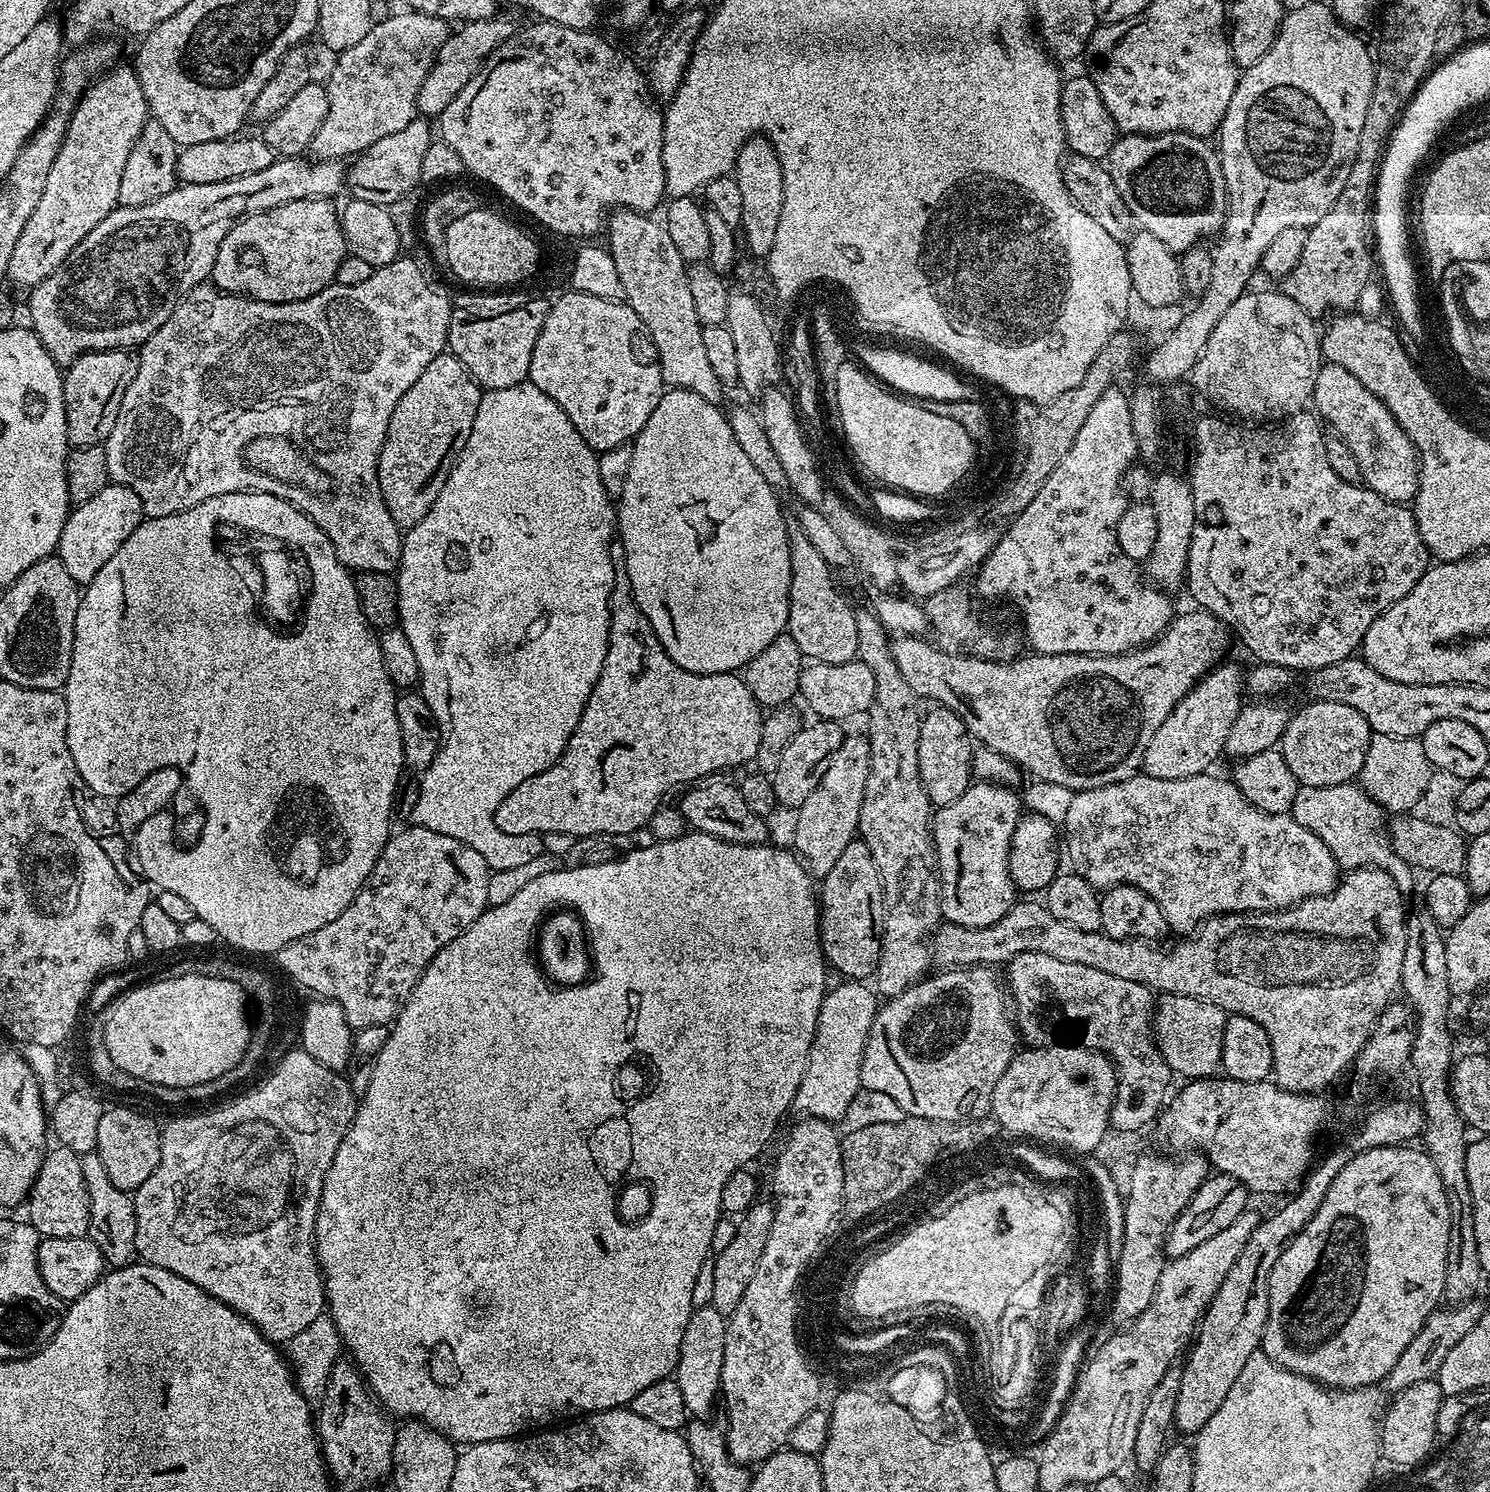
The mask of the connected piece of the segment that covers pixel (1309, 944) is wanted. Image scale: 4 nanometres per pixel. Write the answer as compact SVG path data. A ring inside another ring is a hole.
M1363 867L1356 868L1352 871L1345 871L1341 875L1336 889L1333 892L1328 892L1325 896L1311 896L1303 900L1301 904L1293 904L1290 908L1277 908L1275 912L1227 912L1224 916L1210 916L1203 924L1197 927L1196 931L1185 935L1183 938L1177 942L1173 948L1160 948L1164 946L1153 946L1149 941L1146 940L1115 940L1110 938L1103 930L1098 932L1083 932L1078 930L1078 926L1070 926L1066 922L1058 922L1058 918L1054 918L1054 914L1050 914L1050 910L1043 903L1037 902L1035 904L1035 899L1024 898L1019 902L1013 904L1012 909L1008 911L1002 918L998 918L998 922L994 922L994 926L986 926L985 928L967 928L966 926L958 926L957 924L950 924L947 922L941 923L940 927L936 929L934 935L930 940L930 956L934 961L935 967L940 970L947 970L949 968L971 968L973 966L997 966L996 964L1003 965L1005 962L1012 960L1018 954L1026 954L1027 952L1037 952L1038 954L1050 954L1050 958L1062 958L1062 962L1078 962L1082 966L1094 966L1094 970L1102 970L1102 974L1114 974L1117 978L1126 978L1126 982L1138 982L1139 984L1144 984L1147 988L1152 989L1153 993L1156 994L1167 994L1169 996L1189 996L1190 998L1198 998L1199 1000L1209 1000L1214 1002L1214 1006L1221 1008L1226 1014L1231 1014L1234 1016L1245 1016L1246 1018L1254 1018L1254 1022L1258 1022L1258 1026L1262 1026L1266 1030L1266 1034L1270 1038L1270 1046L1272 1047L1272 1075L1271 1079L1275 1084L1282 1090L1287 1092L1302 1092L1305 1094L1320 1094L1323 1093L1323 1088L1327 1084L1332 1084L1340 1076L1340 1071L1344 1067L1351 1065L1355 1061L1356 1056L1364 1049L1364 1043L1368 1041L1368 1037L1372 1035L1372 1030L1376 1026L1377 1020L1380 1019L1380 1015L1384 1013L1384 1009L1388 1007L1389 1004L1393 1003L1395 994L1397 995L1398 989L1400 988L1400 967L1402 966L1402 954L1406 954L1406 938L1408 937L1408 926L1406 923L1406 907L1404 908L1405 897L1402 895L1401 888L1394 882L1394 878L1390 874L1384 872L1383 868L1379 867Z

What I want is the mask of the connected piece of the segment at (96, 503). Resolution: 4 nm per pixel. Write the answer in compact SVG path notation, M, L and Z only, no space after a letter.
M109 482L105 488L98 490L98 494L94 494L94 498L75 505L69 511L55 555L60 557L62 566L66 566L70 578L74 578L76 584L87 586L94 574L98 574L98 570L102 570L102 566L114 558L118 546L122 546L122 542L134 534L145 518L138 494L126 486Z

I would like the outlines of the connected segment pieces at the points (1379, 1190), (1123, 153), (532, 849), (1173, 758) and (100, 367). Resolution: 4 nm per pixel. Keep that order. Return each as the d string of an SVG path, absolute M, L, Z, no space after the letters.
M1401 1146L1355 1153L1352 1160L1338 1172L1338 1178L1334 1178L1330 1190L1326 1190L1326 1198L1322 1206L1318 1206L1318 1214L1314 1214L1308 1225L1284 1247L1282 1258L1278 1258L1278 1262L1274 1262L1274 1270L1270 1270L1270 1302L1262 1351L1278 1366L1330 1388L1343 1390L1379 1385L1390 1370L1394 1370L1394 1362L1398 1362L1402 1350L1410 1346L1410 1338L1414 1338L1414 1334L1422 1330L1426 1318L1441 1307L1446 1282L1446 1250L1449 1246L1450 1205L1446 1202L1442 1178L1438 1178L1438 1170L1434 1162L1430 1162L1427 1152L1416 1146Z
M1167 132L1157 136L1124 134L1117 139L1106 157L1110 178L1114 178L1114 186L1118 186L1118 194L1122 194L1122 202L1126 202L1133 221L1177 254L1197 247L1207 236L1215 237L1228 215L1228 191L1220 165L1220 154L1208 143L1205 137L1191 136L1185 132Z
M531 382L485 391L480 397L478 414L474 414L470 438L466 438L466 446L456 457L456 464L438 498L434 498L430 514L426 514L418 526L407 529L402 536L400 566L394 573L398 586L398 627L406 634L418 657L418 691L426 698L426 706L434 710L434 718L440 727L440 749L434 762L430 762L428 769L420 776L418 806L414 806L410 820L413 825L426 830L438 830L446 834L446 838L458 838L458 842L466 842L478 850L482 858L486 858L489 869L496 874L524 868L543 854L544 844L540 841L543 839L539 835L502 834L494 822L494 814L498 806L502 806L502 798L506 798L514 786L522 786L526 778L542 774L542 770L550 767L564 753L606 662L610 594L614 586L614 562L610 558L610 546L617 526L613 497L606 494L602 477L598 474L597 455L582 438L582 434L574 430L574 422L566 418L562 406L558 406L554 398L542 394L542 390L538 390L538 386Z
M1221 663L1212 671L1207 672L1204 679L1198 680L1195 688L1191 688L1178 702L1178 706L1174 706L1174 710L1168 715L1166 722L1162 722L1162 726L1158 726L1158 734L1154 734L1154 738L1150 738L1150 746L1146 746L1144 751L1143 775L1163 780L1203 776L1211 769L1208 767L1219 756L1225 755L1224 747L1226 746L1226 738L1230 738L1230 726L1234 726L1234 718L1238 718L1241 707L1246 700L1245 669L1228 663Z
M107 348L87 352L67 365L64 377L64 405L66 406L66 430L72 448L103 445L110 430L114 430L114 418L118 418L118 406L122 406L122 394L136 373L138 360L131 351Z

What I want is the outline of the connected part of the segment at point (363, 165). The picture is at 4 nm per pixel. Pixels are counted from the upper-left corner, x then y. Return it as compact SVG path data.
M424 118L412 120L410 126L405 126L398 134L378 138L374 146L359 153L346 168L347 191L352 191L351 195L362 202L385 206L409 195L415 189L412 187L421 183L422 158L434 139L433 125L431 128L428 124L431 123Z

